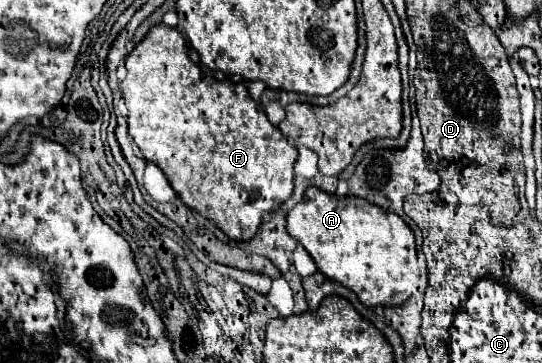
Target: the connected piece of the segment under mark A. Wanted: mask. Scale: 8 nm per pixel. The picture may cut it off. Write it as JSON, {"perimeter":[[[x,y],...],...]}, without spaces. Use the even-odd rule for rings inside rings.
{"perimeter":[[[309,187],[305,191],[305,197],[287,213],[287,231],[291,237],[295,237],[307,253],[313,257],[317,269],[349,287],[357,293],[359,301],[365,307],[377,307],[377,305],[401,305],[405,303],[415,285],[419,283],[419,267],[417,267],[417,253],[415,253],[415,235],[411,227],[395,213],[385,213],[377,205],[359,199],[359,197],[335,197],[319,187]]]}

